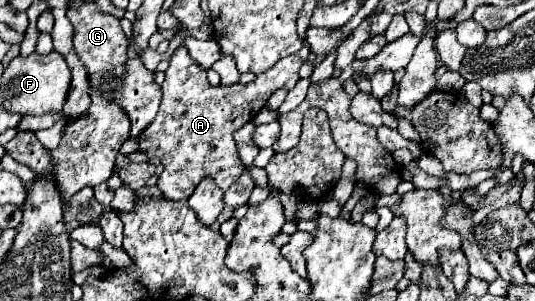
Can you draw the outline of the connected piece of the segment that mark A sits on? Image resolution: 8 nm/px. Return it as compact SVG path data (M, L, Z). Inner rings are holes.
M305 44L299 52L281 58L273 68L259 74L249 84L237 82L231 86L211 86L205 70L193 62L185 46L179 46L169 60L169 68L161 84L163 98L157 118L137 136L137 150L159 156L163 164L163 172L157 178L157 186L163 196L169 200L185 200L193 194L201 178L213 178L221 190L227 190L243 172L233 132L251 122L277 88L289 90L295 86L299 80L299 68L307 60L307 54L309 46Z

